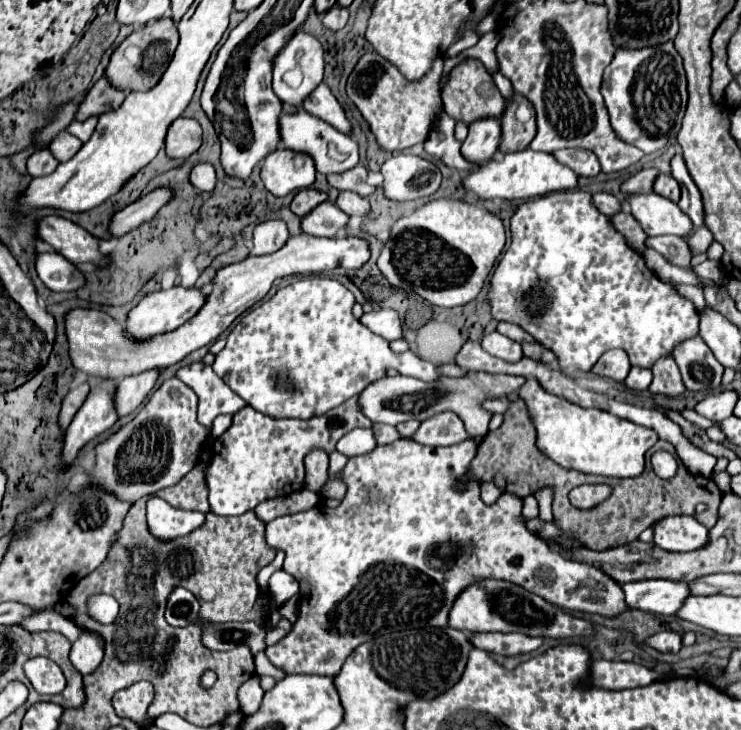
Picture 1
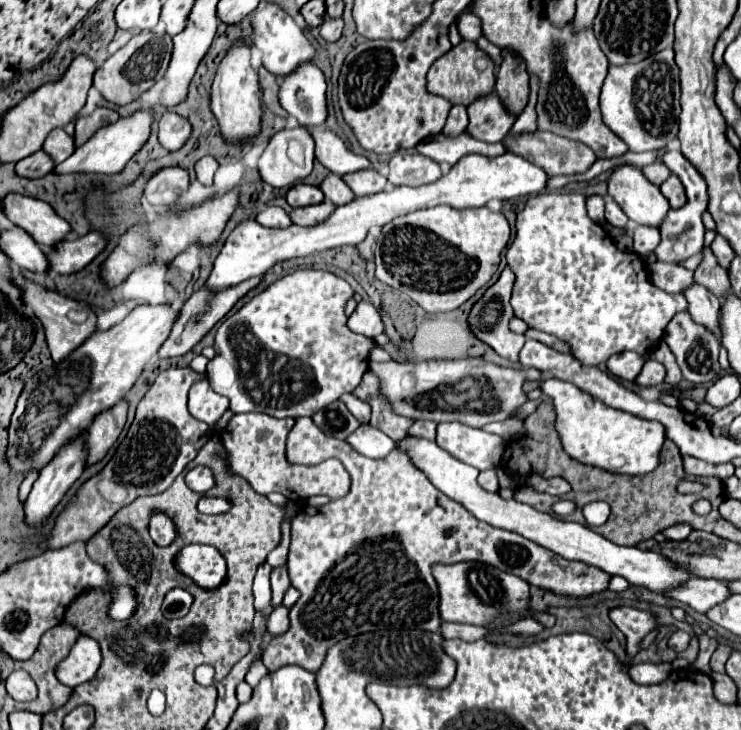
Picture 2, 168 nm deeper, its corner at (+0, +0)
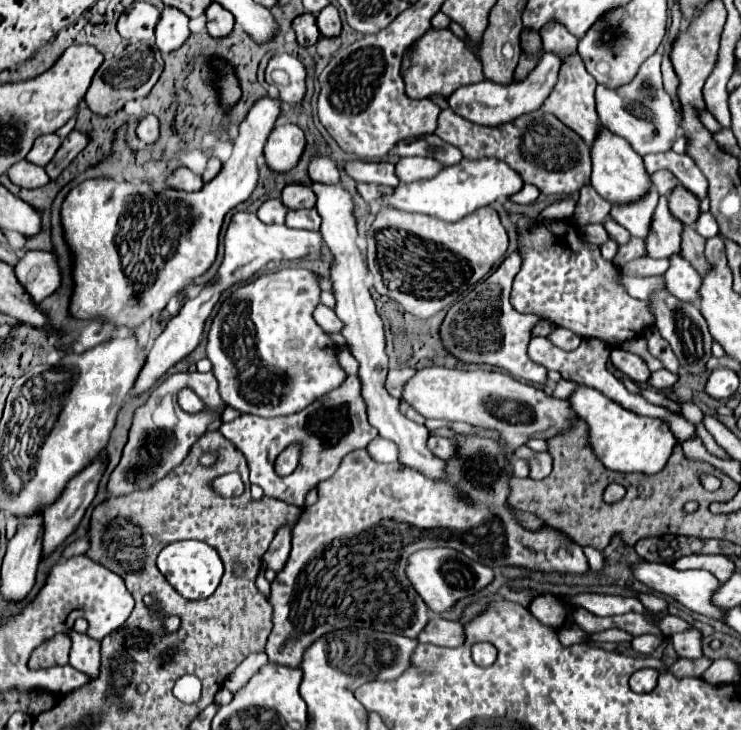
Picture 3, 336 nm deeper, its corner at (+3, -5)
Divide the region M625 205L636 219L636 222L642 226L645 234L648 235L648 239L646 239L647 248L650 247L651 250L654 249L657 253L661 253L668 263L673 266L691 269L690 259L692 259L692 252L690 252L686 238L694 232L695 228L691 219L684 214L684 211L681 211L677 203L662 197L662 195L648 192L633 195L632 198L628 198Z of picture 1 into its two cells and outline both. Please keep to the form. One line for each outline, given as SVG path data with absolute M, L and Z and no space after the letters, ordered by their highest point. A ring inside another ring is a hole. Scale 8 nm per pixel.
M653 192L633 195L625 205L648 236L676 235L686 239L695 230L680 206L662 195Z
M676 235L648 236L646 247L661 253L673 266L691 269L692 252L690 252L686 239L676 237Z

